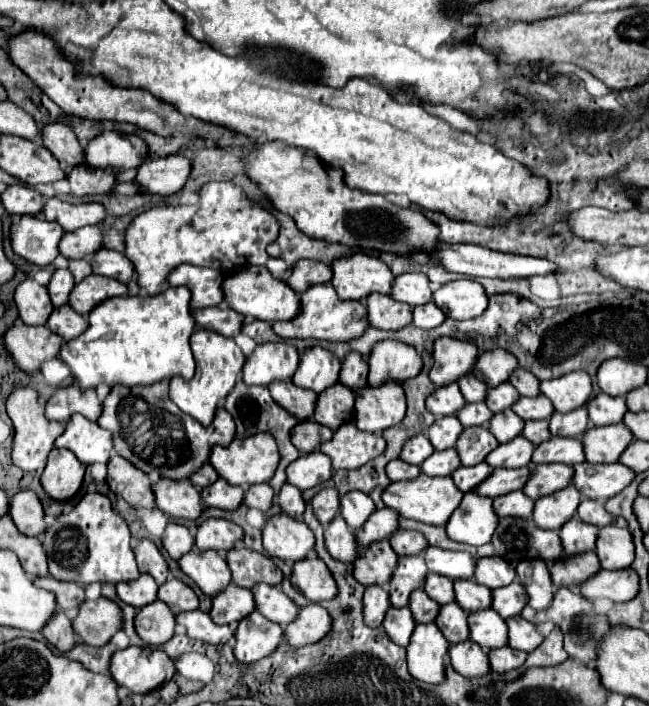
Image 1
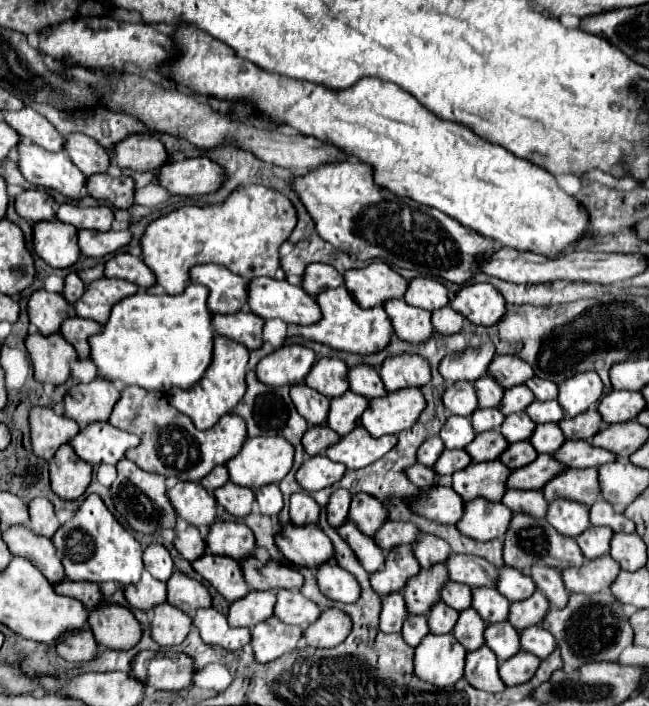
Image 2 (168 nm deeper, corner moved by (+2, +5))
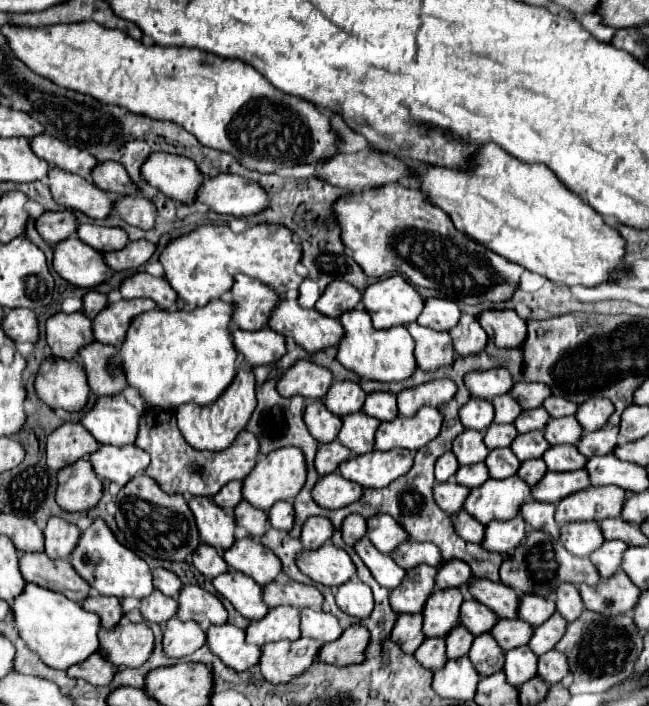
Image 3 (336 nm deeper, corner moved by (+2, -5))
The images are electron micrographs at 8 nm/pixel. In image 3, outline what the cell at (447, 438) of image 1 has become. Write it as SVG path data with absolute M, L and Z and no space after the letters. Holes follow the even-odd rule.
M465 430L457 440L453 440L453 454L457 456L459 464L477 464L483 462L489 454L487 446L483 444L483 432L479 430Z

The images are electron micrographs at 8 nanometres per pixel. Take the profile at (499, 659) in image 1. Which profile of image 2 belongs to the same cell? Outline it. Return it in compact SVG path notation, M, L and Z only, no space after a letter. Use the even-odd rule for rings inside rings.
M529 652L515 654L513 658L509 658L509 662L501 664L501 678L507 686L525 684L535 676L539 664L541 664L541 658L537 658Z

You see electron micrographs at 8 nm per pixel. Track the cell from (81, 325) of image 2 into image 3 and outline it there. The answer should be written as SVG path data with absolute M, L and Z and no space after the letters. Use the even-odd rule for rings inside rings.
M97 340L79 350L79 358L83 360L89 386L97 396L119 394L127 388L121 368L115 370L111 364L107 364L115 352L117 352L115 346L101 344Z

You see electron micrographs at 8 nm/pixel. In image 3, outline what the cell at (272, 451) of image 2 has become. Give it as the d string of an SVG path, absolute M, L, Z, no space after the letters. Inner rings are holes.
M285 446L285 448L279 448L279 450L273 450L269 452L267 456L263 456L253 472L243 480L243 498L255 506L255 508L261 508L261 510L267 510L271 508L277 500L293 500L299 490L303 488L305 484L305 476L307 476L307 470L305 470L305 458L303 458L303 452L295 446Z

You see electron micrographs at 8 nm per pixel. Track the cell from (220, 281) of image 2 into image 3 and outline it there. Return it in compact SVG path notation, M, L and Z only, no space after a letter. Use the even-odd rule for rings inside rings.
M237 274L233 278L233 324L241 330L259 330L267 324L271 308L279 302L279 296L263 286L259 280Z

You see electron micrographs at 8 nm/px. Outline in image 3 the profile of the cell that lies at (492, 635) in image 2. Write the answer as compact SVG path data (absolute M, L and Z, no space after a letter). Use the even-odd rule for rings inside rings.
M529 646L511 648L505 652L505 664L503 672L513 686L521 686L525 680L533 678L537 674L537 656L529 650Z

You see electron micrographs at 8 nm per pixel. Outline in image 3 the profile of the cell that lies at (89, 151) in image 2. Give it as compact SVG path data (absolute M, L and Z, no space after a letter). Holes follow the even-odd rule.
M97 162L97 168L91 172L91 180L105 192L113 196L125 196L125 194L137 194L139 190L127 176L125 168L117 162Z

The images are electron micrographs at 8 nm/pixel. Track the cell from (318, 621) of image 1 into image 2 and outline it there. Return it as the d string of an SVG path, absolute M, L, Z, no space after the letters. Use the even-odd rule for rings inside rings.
M339 608L323 610L317 624L305 628L305 642L313 648L333 648L339 646L353 630L351 618Z

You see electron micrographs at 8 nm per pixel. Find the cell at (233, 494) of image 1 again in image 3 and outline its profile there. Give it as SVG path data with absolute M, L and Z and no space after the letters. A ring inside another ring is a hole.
M241 500L241 504L237 504L237 510L233 510L233 514L235 514L237 524L247 528L247 532L253 538L265 534L265 530L267 530L267 512L265 510L253 508L249 502Z

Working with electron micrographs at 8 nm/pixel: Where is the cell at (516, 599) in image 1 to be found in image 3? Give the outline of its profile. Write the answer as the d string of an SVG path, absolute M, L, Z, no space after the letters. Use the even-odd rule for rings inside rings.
M555 612L553 616L549 616L549 620L545 620L545 624L533 628L533 636L529 640L529 648L537 656L549 652L561 640L561 636L565 632L565 626L567 626L567 622L563 620L563 616Z

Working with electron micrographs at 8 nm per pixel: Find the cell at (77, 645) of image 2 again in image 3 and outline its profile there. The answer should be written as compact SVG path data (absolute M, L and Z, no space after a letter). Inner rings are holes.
M95 652L83 664L73 664L73 668L69 668L67 674L71 678L87 680L89 684L95 684L95 686L107 686L109 680L113 678L115 670L113 670L111 662L107 662L99 652Z

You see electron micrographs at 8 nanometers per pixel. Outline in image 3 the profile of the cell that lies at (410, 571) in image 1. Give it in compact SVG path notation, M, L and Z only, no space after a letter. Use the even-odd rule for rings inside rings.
M459 588L435 590L425 602L425 612L421 612L425 636L445 636L451 628L455 628L459 624L461 602L463 594Z

